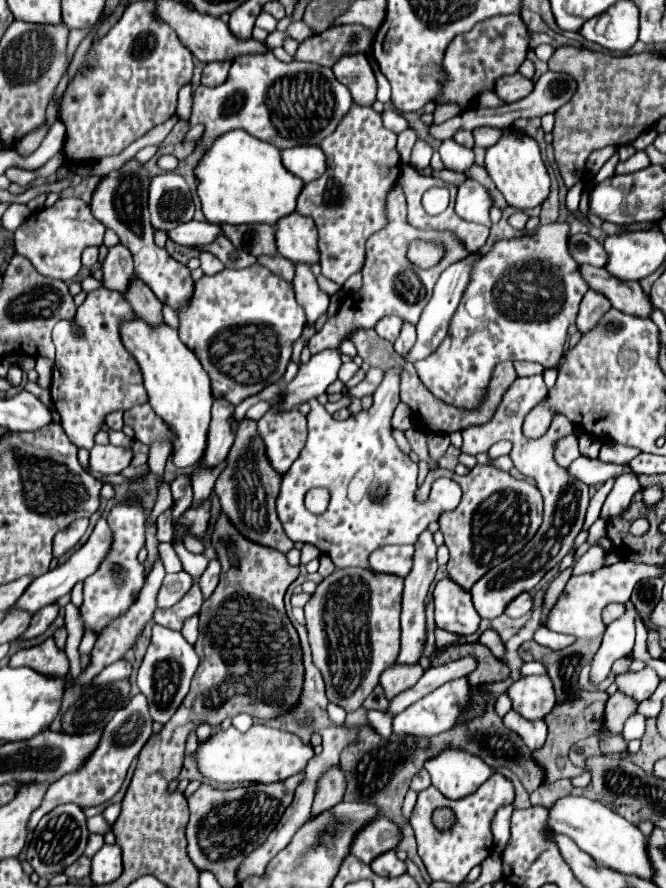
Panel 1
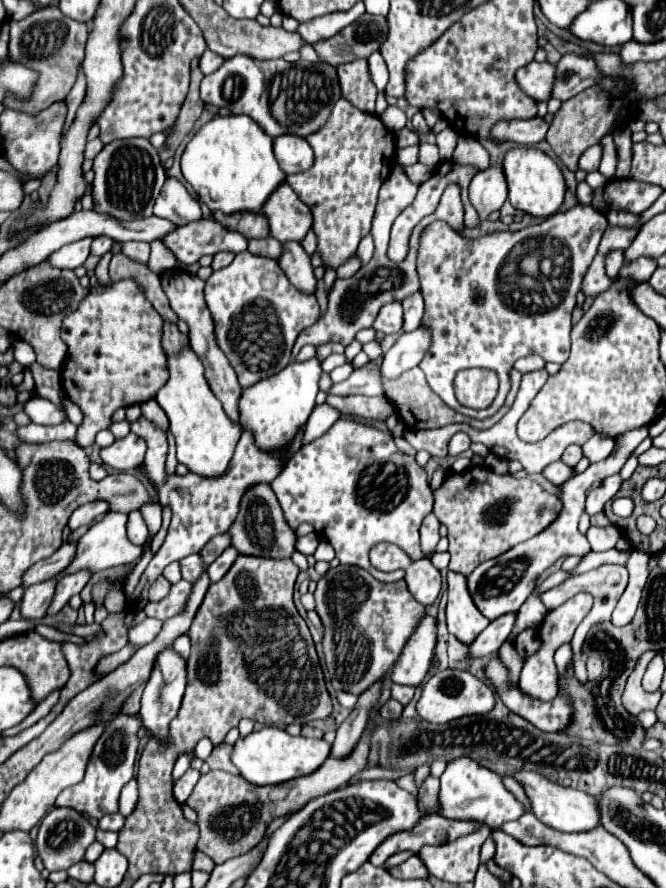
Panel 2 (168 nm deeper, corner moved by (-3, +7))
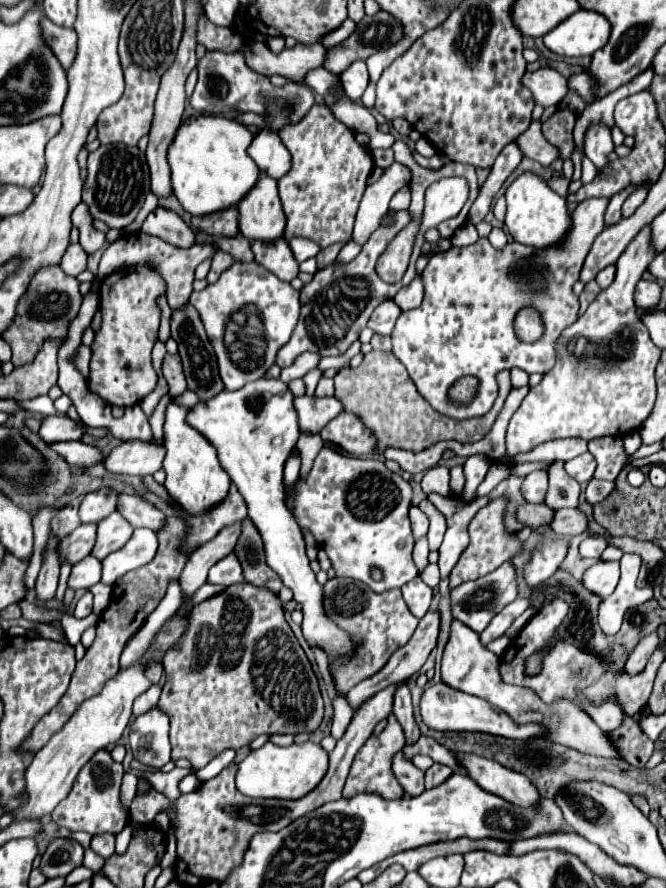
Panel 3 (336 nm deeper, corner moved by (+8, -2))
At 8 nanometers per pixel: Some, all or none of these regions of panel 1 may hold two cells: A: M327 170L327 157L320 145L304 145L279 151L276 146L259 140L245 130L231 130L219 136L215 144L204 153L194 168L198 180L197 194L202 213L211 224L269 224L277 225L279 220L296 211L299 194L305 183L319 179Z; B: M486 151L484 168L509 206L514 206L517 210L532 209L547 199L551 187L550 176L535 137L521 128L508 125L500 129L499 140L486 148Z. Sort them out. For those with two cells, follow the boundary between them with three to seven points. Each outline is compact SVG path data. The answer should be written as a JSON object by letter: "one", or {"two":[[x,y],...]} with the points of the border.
{"A":{"two":[[281,151],[280,158],[282,163],[304,183]]},"B":"one"}

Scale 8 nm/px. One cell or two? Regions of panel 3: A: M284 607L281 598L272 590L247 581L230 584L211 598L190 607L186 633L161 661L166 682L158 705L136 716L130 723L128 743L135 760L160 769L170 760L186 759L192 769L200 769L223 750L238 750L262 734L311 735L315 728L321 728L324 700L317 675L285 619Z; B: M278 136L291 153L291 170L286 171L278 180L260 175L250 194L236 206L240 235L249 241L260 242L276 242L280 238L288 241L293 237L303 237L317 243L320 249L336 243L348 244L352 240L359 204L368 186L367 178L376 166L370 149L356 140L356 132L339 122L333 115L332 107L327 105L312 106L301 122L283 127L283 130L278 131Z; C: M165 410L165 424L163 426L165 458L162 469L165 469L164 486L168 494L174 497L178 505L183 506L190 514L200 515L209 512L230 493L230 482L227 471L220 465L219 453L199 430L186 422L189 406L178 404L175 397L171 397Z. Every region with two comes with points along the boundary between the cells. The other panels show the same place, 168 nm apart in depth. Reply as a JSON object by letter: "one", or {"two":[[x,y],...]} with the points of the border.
{"A":{"two":[[158,704],[169,720],[168,742],[171,747],[170,756],[172,759]]},"B":{"two":[[278,180],[278,196],[286,218],[286,223],[283,227],[284,237]]},"C":"one"}

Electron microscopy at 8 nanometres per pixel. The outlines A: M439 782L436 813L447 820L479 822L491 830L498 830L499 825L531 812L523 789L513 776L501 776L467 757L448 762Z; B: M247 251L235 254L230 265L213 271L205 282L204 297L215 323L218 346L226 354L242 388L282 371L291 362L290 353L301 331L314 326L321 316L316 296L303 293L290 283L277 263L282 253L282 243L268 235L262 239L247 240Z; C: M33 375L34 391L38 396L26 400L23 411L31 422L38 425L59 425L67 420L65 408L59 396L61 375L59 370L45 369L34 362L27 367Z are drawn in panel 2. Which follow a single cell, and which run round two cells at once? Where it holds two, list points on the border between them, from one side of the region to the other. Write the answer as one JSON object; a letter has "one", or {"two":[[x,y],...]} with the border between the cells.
{"A":{"two":[[501,776],[501,782],[527,811]]},"B":{"two":[[247,251],[249,250],[258,255],[270,256],[276,260]]},"C":{"two":[[38,396],[46,397],[55,402],[64,412]]}}

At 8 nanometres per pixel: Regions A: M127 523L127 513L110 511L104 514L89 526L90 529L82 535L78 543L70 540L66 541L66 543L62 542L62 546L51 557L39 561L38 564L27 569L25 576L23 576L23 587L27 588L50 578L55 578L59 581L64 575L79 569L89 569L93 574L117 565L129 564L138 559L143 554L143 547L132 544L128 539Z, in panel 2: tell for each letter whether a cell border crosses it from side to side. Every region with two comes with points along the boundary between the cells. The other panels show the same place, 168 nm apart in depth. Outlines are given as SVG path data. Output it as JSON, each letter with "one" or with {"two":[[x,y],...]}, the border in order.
{"A":{"two":[[78,543],[76,545],[76,556],[68,567],[55,578]]}}

